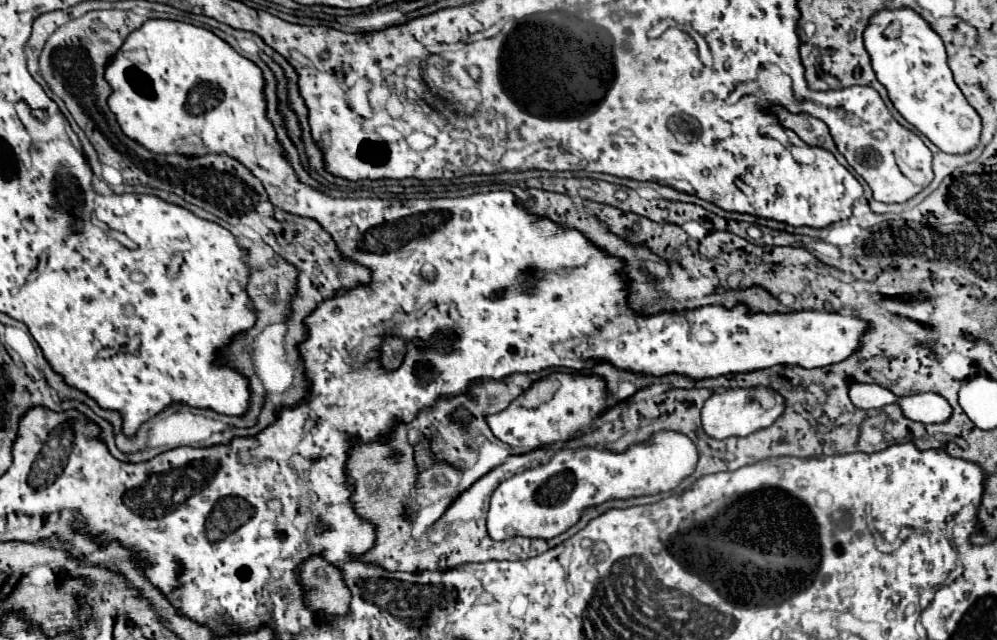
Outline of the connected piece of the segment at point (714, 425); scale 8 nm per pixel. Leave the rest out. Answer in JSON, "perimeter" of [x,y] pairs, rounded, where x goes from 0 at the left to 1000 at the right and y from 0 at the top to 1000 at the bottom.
{"perimeter":[[[729,606],[723,613],[715,613],[703,639],[703,664],[706,675],[719,688],[727,688],[733,681],[751,681],[763,669],[773,666],[787,641],[787,622],[781,613],[775,613],[777,634],[767,638],[759,622],[757,606]]]}

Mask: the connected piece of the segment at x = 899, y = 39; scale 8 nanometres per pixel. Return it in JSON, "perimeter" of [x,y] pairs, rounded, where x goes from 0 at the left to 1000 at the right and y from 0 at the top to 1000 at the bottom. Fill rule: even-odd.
{"perimeter":[[[882,16],[874,25],[866,53],[866,66],[880,125],[890,138],[896,166],[910,191],[928,209],[940,231],[952,241],[974,238],[974,231],[982,225],[982,178],[970,163],[956,125],[944,56],[918,16]]]}

